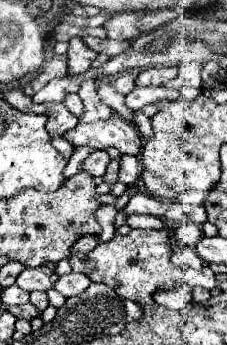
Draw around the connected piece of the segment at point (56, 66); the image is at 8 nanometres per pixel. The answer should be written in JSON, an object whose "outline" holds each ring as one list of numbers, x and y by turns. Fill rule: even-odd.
{"outline":[[54,54,54,58,48,60,44,64,42,72,32,80,32,88,38,92,40,88,46,86,46,82,50,82,54,78,64,78,64,76,68,76,68,58]]}

